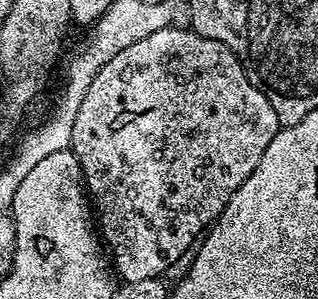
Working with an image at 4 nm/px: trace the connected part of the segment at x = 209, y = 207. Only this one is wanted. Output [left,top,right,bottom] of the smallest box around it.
[70,25,282,283]

